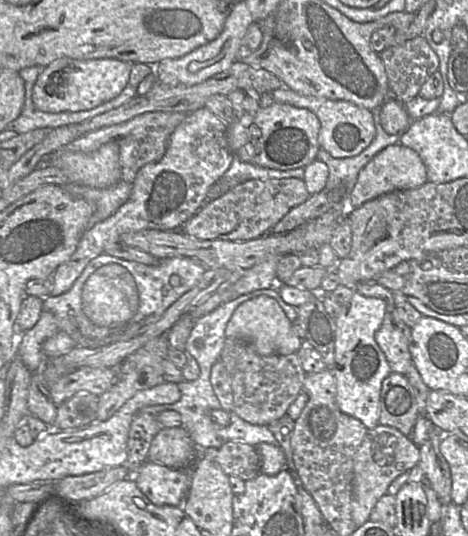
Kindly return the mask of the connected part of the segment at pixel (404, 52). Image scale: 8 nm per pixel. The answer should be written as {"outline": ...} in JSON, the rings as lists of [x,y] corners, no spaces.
{"outline":[[[422,35],[379,54],[390,94],[403,104],[416,97],[429,76],[439,70],[438,56]]]}

